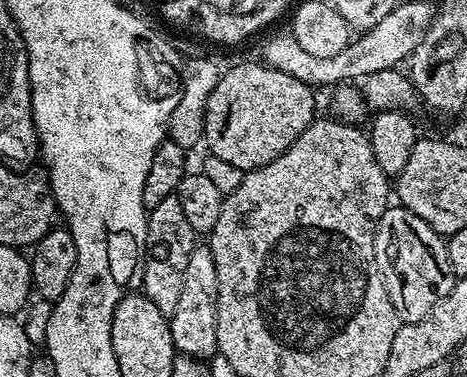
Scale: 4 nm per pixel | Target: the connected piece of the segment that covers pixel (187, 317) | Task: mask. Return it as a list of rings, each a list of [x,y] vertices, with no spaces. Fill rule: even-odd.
[[[194,245],[191,260],[183,272],[183,293],[179,304],[169,318],[173,349],[177,354],[190,354],[192,358],[209,360],[218,353],[217,349],[217,297],[219,275],[215,272],[215,256],[211,256],[208,245]]]

